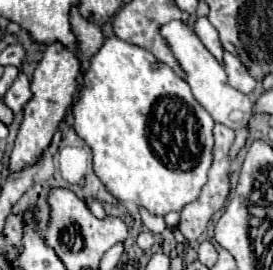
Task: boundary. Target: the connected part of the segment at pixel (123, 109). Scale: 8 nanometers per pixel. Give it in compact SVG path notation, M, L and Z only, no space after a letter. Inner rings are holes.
M117 36L107 38L83 76L83 90L79 102L73 106L73 116L75 132L93 150L95 174L119 202L135 202L155 216L165 216L171 210L183 210L201 194L213 162L215 122L193 98L189 84L151 52L139 50L139 46L131 46Z

